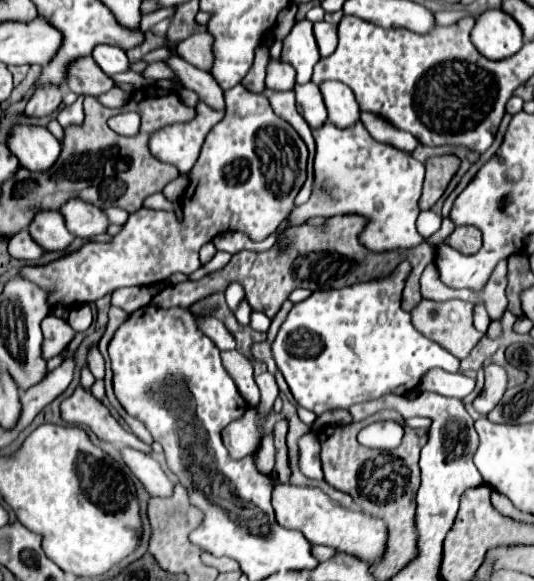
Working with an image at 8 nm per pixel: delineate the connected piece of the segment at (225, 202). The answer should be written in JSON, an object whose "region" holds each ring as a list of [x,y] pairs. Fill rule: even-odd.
{"region":[[[237,84],[225,92],[225,102],[225,118],[207,134],[207,140],[201,148],[201,156],[195,162],[195,168],[191,170],[191,186],[181,198],[185,214],[183,222],[177,222],[177,218],[173,218],[173,212],[141,207],[129,216],[123,230],[111,242],[89,242],[79,252],[63,256],[53,264],[23,266],[17,276],[47,290],[49,306],[63,304],[69,308],[73,304],[95,302],[121,286],[151,286],[165,282],[175,272],[191,274],[202,266],[199,259],[201,246],[223,232],[241,230],[247,232],[253,240],[263,240],[267,234],[271,234],[281,224],[281,220],[287,218],[293,210],[293,200],[305,182],[305,166],[309,156],[307,146],[303,138],[295,132],[295,128],[273,112],[265,96],[253,94],[241,84]]]}

